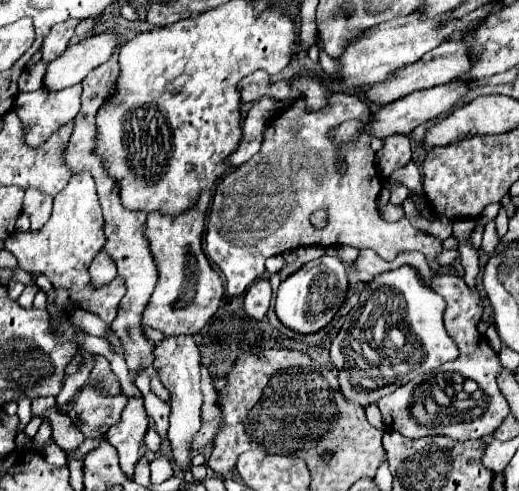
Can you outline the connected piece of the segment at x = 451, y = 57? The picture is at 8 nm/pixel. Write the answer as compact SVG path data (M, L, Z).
M462 39L460 41L448 41L448 43L442 43L436 49L428 51L418 63L412 63L412 65L406 65L404 69L400 69L400 73L394 73L392 77L388 77L388 81L380 81L380 85L372 85L364 95L374 105L388 105L400 97L406 97L408 93L414 93L420 89L430 89L430 87L454 81L456 77L466 73L468 67L472 67L472 61L468 57L466 43Z

